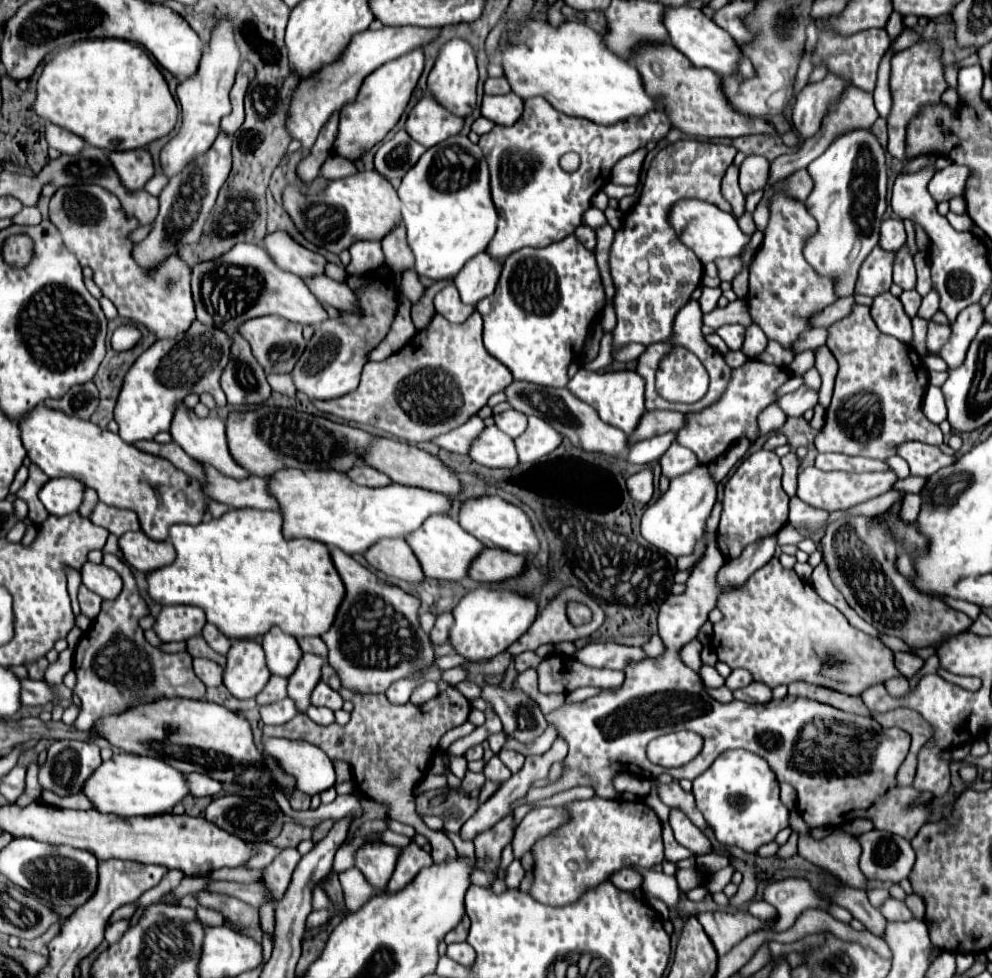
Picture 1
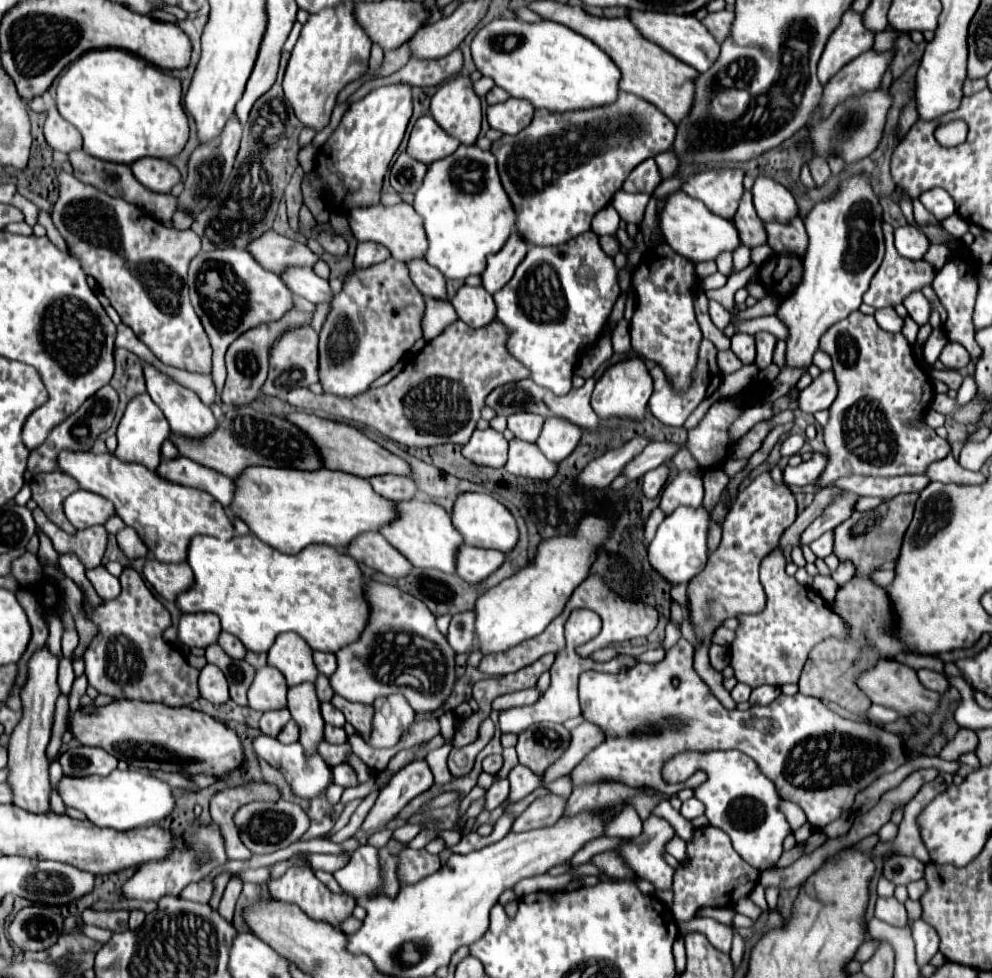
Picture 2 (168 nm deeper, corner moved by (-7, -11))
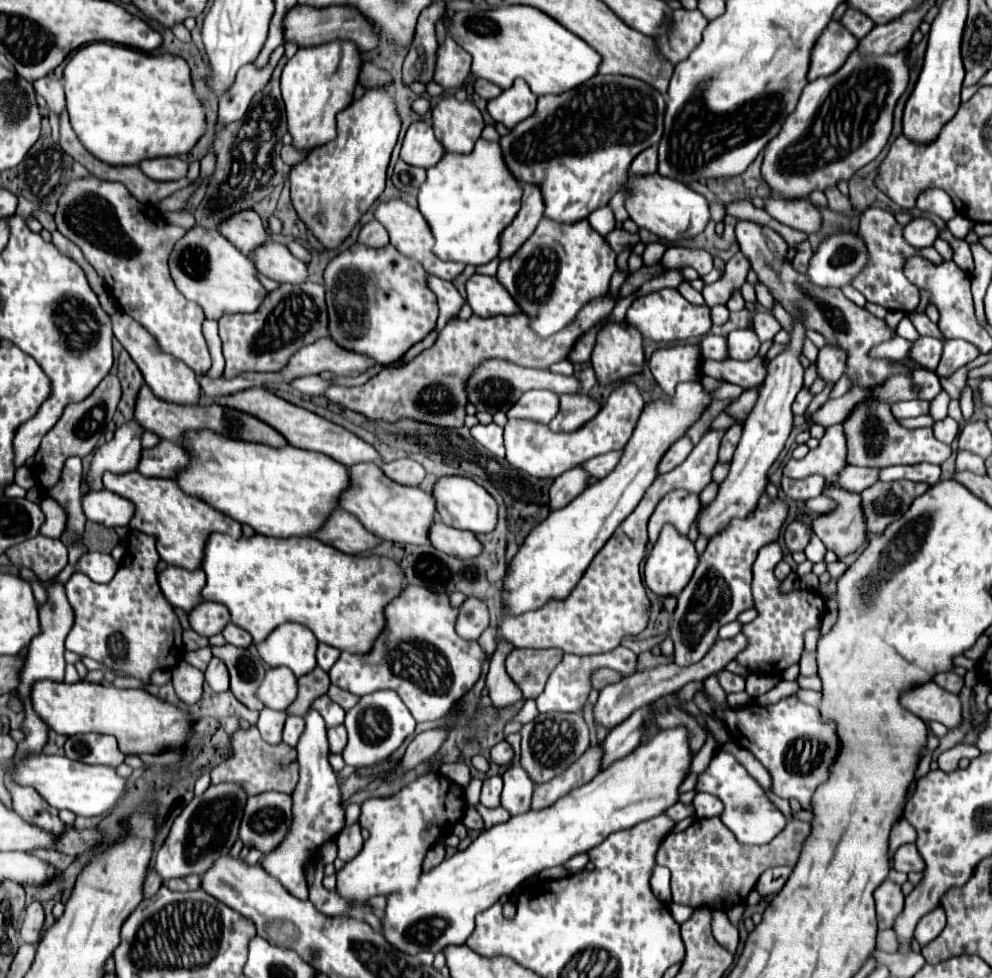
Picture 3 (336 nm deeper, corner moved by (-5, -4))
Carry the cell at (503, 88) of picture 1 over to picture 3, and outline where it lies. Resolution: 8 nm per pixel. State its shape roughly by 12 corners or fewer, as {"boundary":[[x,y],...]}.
{"boundary":[[478,78],[474,92],[484,100],[492,100],[502,88]]}

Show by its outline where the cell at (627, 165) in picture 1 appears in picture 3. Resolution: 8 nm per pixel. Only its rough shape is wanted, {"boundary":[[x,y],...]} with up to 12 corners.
{"boundary":[[658,146],[646,148],[630,164],[632,174],[654,174]]}

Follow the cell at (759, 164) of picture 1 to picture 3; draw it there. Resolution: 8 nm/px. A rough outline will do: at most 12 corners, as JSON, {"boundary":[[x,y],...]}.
{"boundary":[[766,200],[778,222],[814,234],[820,210],[808,200]]}

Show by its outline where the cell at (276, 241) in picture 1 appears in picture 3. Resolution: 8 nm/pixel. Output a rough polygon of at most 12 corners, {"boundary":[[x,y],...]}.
{"boundary":[[242,210],[218,226],[246,256],[268,240],[254,210]]}

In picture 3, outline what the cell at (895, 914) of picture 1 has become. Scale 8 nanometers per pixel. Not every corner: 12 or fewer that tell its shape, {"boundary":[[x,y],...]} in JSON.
{"boundary":[[892,880],[874,890],[878,928],[892,928],[904,894]]}

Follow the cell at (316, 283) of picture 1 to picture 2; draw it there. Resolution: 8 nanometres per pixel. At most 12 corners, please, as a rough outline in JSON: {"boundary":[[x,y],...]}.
{"boundary":[[288,269],[284,283],[312,303],[332,303],[326,279],[312,269]]}

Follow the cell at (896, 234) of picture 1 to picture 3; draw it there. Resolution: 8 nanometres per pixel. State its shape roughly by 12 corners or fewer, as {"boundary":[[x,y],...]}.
{"boundary":[[918,216],[904,226],[904,238],[916,248],[932,246],[938,228]]}

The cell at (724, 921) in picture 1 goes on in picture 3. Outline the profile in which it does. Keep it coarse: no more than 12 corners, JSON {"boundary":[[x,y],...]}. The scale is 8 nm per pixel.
{"boundary":[[714,910],[716,942],[736,952],[738,928],[722,910]]}

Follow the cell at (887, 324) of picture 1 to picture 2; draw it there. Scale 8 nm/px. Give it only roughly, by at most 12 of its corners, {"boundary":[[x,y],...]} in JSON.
{"boundary":[[894,307],[878,309],[876,321],[888,333],[900,333],[904,321]]}

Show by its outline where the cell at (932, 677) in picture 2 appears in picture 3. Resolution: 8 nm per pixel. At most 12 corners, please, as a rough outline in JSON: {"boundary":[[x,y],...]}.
{"boundary":[[954,672],[936,674],[940,688],[960,694],[964,678]]}

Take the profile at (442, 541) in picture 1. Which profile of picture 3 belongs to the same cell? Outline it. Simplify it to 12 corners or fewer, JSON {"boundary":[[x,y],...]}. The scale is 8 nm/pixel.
{"boundary":[[348,468],[340,508],[380,540],[430,546],[432,494]]}

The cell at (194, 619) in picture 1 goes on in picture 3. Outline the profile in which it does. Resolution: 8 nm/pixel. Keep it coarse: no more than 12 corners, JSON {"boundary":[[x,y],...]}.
{"boundary":[[202,602],[190,612],[200,636],[214,636],[230,622],[218,602]]}

